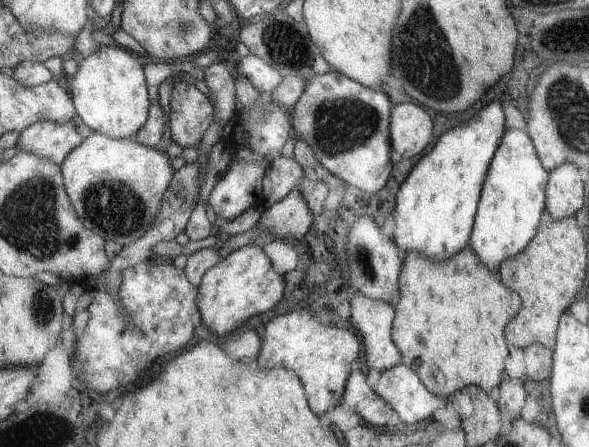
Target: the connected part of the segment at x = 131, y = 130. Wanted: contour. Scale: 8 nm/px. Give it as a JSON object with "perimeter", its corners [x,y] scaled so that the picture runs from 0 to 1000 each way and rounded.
{"perimeter":[[[202,101],[199,105],[168,103],[163,119],[141,130],[121,174],[110,174],[107,181],[121,188],[117,199],[136,271],[154,286],[158,295],[192,311],[222,311],[253,262],[253,217],[250,217],[243,154],[233,141],[233,132],[222,123],[222,114]]]}

